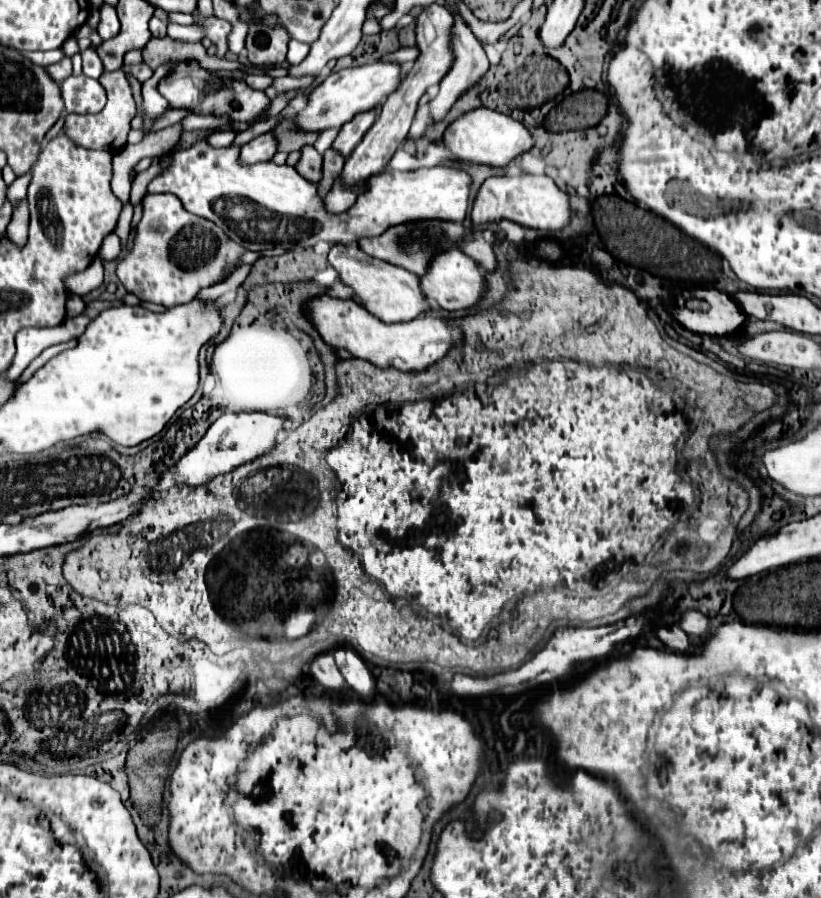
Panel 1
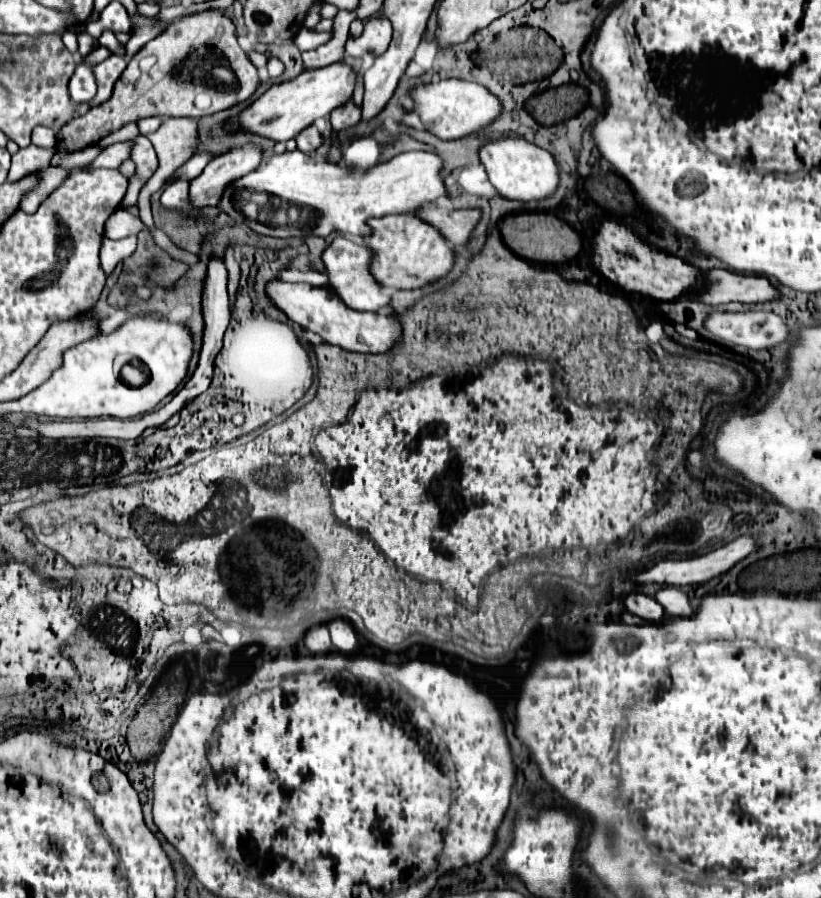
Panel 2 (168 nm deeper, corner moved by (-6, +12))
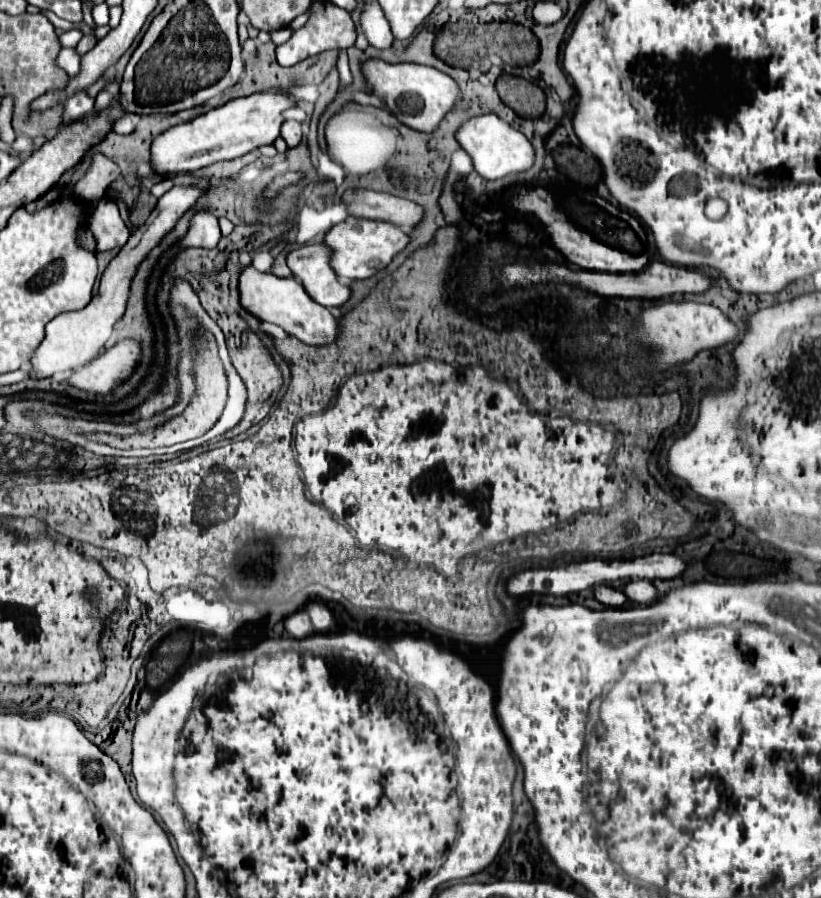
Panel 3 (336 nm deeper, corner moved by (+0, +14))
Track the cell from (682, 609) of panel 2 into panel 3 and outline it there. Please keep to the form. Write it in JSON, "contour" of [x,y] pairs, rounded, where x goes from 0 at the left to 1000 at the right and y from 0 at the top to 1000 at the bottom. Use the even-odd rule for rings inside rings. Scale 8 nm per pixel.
{"contour":[[[769,647],[759,654],[759,660],[778,674],[793,674],[803,667],[803,660],[793,647]]]}

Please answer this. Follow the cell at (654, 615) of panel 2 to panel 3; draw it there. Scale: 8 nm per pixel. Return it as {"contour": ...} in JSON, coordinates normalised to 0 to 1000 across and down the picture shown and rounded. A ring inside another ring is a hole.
{"contour":[[[730,651],[725,654],[725,667],[732,669],[739,676],[761,676],[766,671],[764,663],[744,651]]]}

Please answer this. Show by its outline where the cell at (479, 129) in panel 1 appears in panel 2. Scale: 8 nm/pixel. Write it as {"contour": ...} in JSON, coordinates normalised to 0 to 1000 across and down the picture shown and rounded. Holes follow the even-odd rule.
{"contour":[[[537,88],[527,92],[510,92],[498,99],[503,112],[503,124],[515,137],[525,137],[525,148],[535,155],[559,155],[576,146],[596,139],[608,126],[610,117],[603,106],[598,106],[588,95],[562,90],[562,88]]]}

